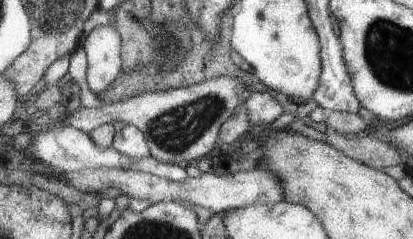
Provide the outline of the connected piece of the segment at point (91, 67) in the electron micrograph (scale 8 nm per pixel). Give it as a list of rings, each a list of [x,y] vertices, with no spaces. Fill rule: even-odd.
[[[115,23],[94,27],[83,44],[87,54],[87,85],[92,92],[102,92],[113,83],[113,80],[123,70],[121,57],[121,34],[118,34]]]

